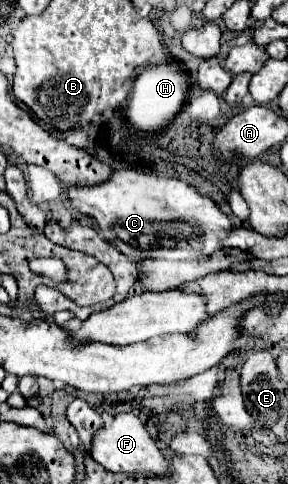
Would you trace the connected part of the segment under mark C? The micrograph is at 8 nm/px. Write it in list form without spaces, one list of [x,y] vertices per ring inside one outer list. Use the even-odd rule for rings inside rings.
[[[119,169],[101,185],[71,185],[67,195],[71,205],[93,217],[105,231],[105,237],[129,257],[179,261],[195,251],[213,253],[233,231],[233,221],[219,209],[219,205],[181,179]],[[179,223],[185,223],[187,227],[179,227]]]

